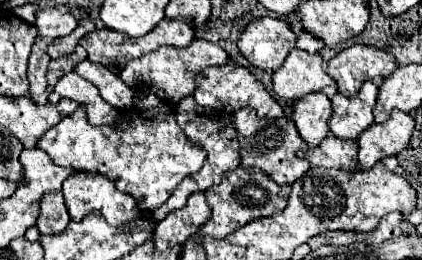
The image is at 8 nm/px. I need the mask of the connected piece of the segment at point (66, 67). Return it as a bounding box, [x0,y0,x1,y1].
[48,45,86,93]

